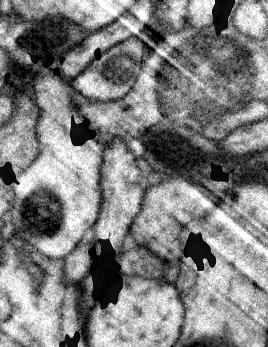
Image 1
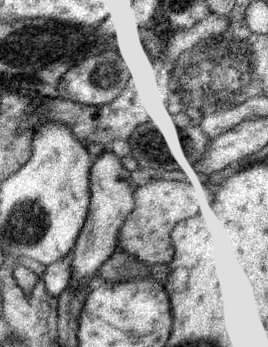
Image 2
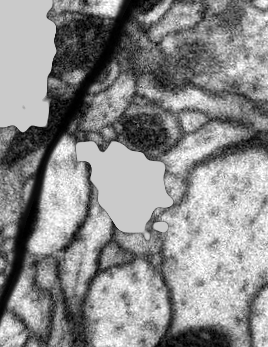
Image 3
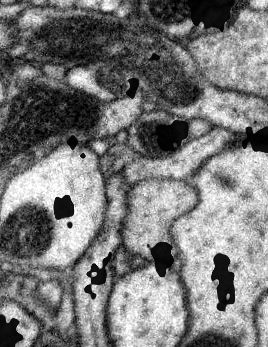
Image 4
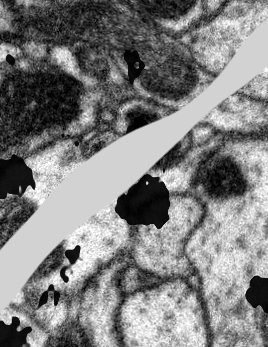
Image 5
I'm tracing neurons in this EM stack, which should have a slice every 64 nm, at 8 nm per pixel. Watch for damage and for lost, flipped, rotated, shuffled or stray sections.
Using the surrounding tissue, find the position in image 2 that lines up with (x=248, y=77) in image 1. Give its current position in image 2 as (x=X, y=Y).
(x=256, y=74)

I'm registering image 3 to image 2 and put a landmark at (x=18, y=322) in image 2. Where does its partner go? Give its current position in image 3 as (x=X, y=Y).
(x=15, y=313)

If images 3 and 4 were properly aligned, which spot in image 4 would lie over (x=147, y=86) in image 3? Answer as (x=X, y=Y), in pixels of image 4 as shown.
(x=166, y=94)

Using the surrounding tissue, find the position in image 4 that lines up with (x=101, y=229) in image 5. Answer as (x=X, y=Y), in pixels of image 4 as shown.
(x=84, y=210)

